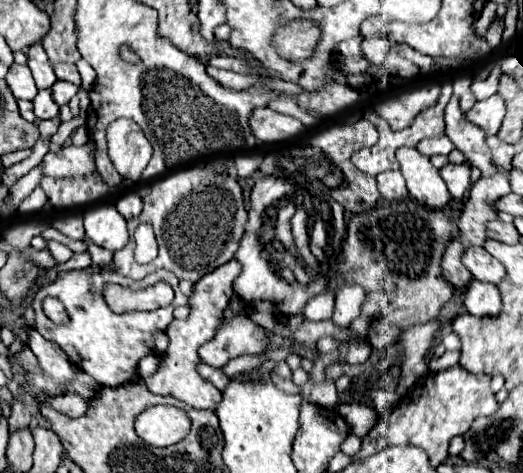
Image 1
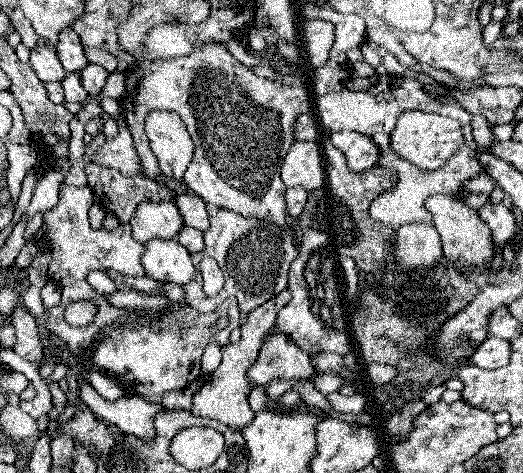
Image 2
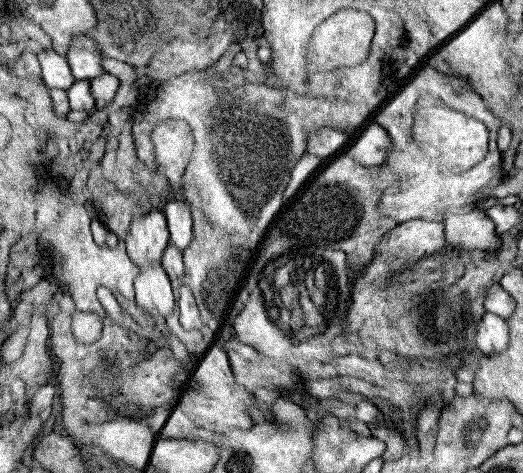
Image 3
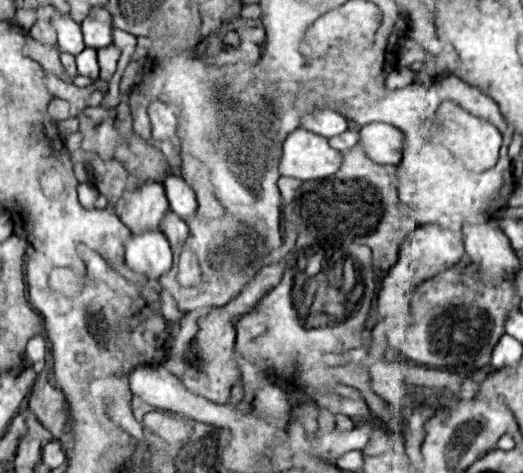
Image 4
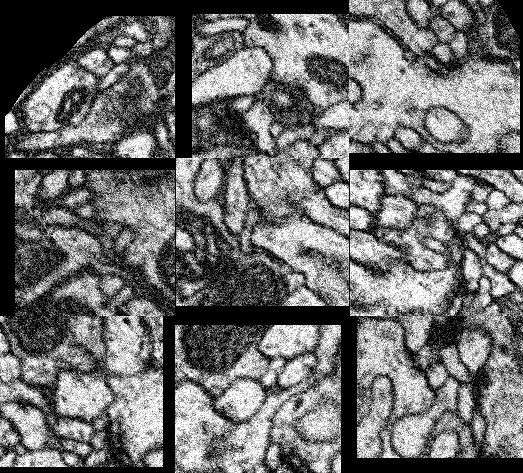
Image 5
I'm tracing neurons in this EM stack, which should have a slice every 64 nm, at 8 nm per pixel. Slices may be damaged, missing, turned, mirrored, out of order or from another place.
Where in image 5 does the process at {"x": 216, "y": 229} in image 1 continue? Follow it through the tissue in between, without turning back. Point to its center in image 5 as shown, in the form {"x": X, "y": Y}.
{"x": 276, "y": 171}

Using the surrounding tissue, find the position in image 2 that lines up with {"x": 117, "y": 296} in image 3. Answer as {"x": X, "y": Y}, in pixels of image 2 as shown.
{"x": 118, "y": 278}

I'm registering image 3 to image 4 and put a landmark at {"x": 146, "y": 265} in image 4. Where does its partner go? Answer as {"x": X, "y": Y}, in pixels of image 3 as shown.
{"x": 154, "y": 310}

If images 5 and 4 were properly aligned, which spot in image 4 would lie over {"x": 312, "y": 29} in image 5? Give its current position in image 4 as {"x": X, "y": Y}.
{"x": 81, "y": 367}

